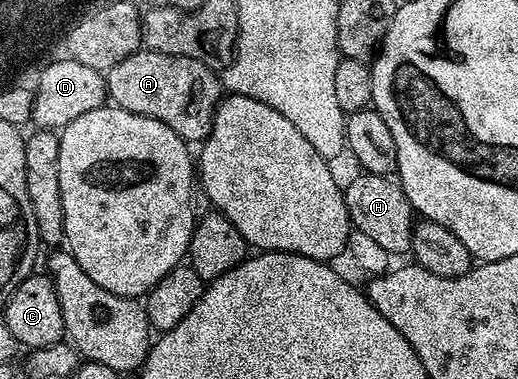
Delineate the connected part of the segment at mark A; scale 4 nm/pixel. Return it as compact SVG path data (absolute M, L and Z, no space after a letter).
M149 49L132 53L132 57L124 57L124 61L120 61L120 65L112 65L105 76L106 94L113 106L168 125L168 129L175 131L190 145L201 144L208 138L214 124L214 110L224 95L215 68L192 57Z

